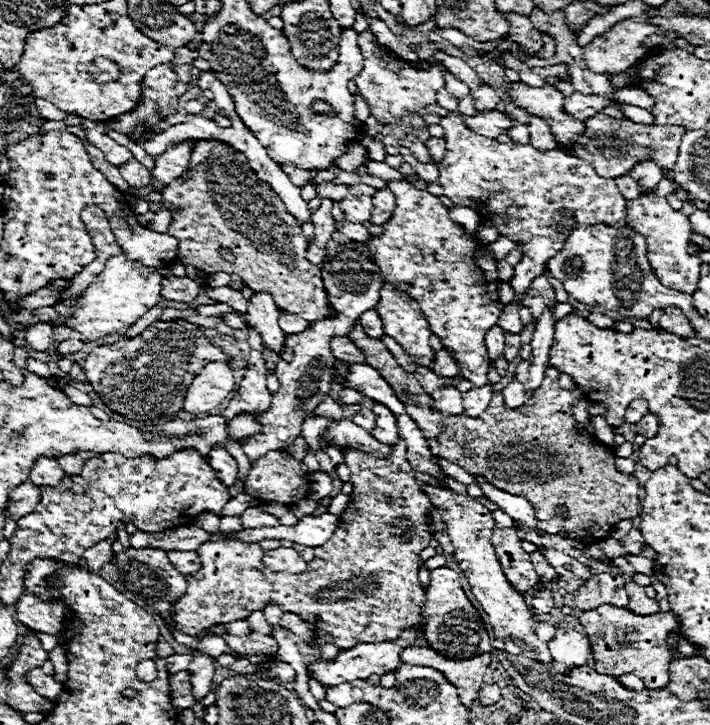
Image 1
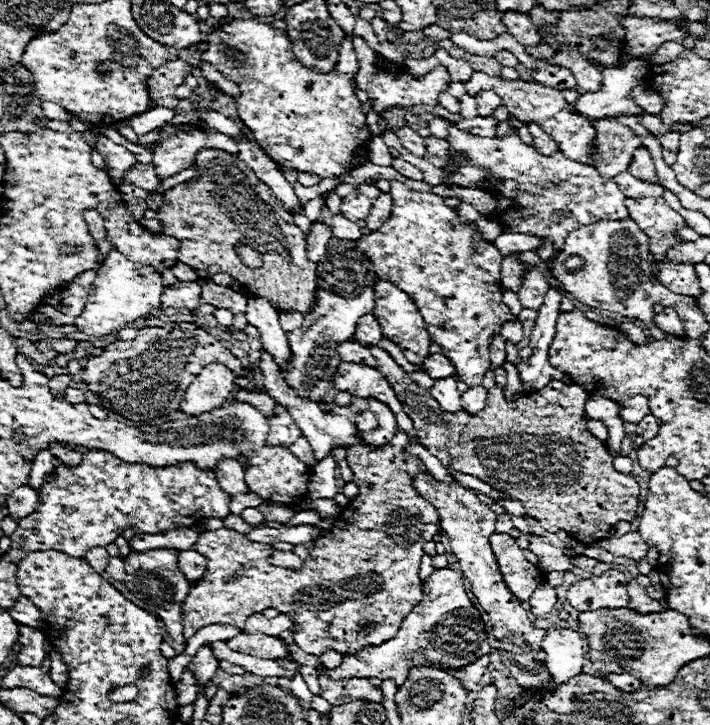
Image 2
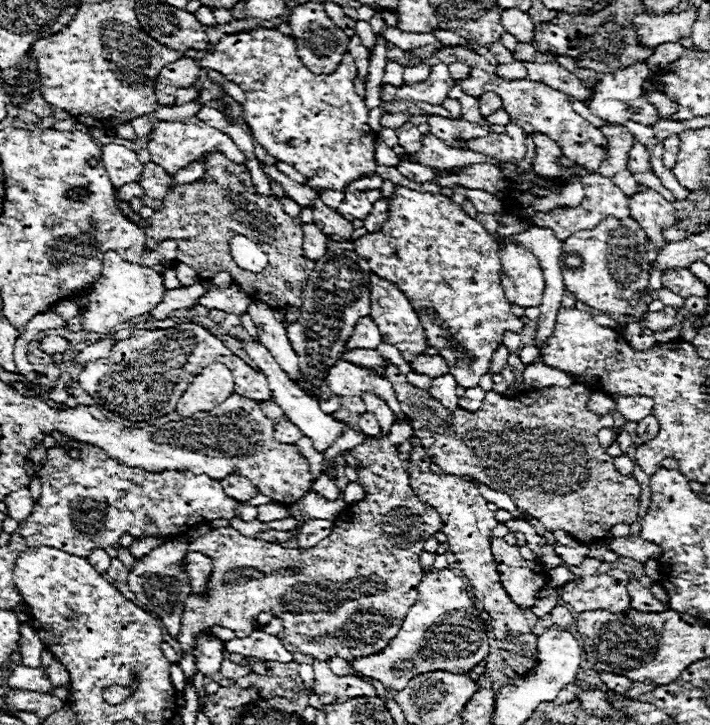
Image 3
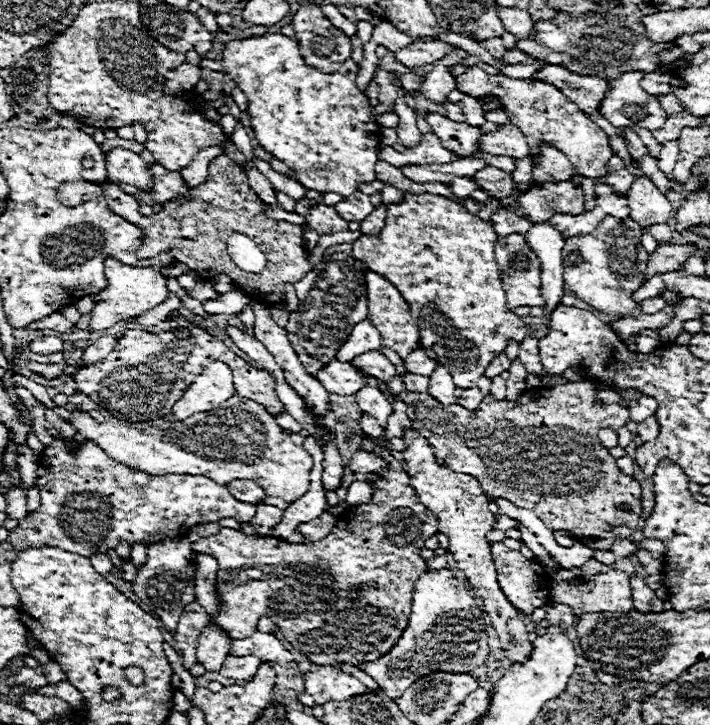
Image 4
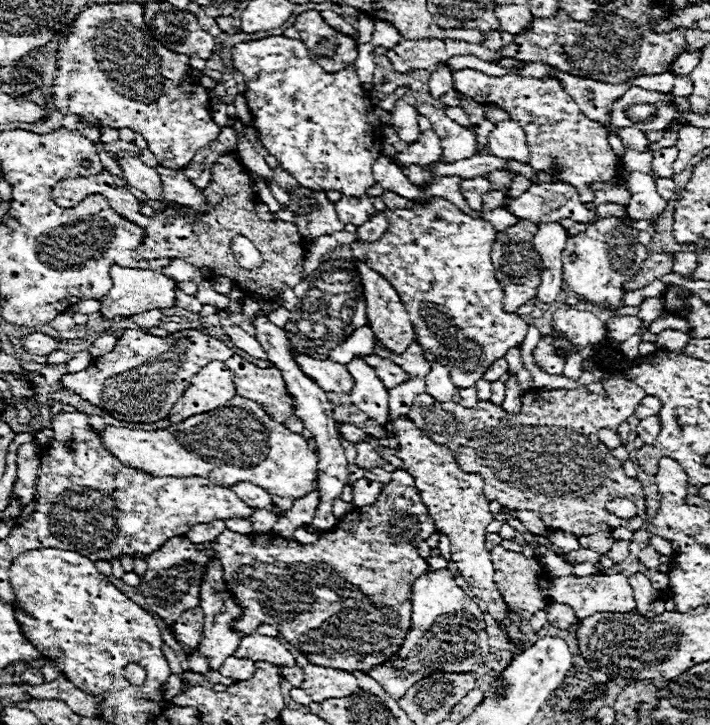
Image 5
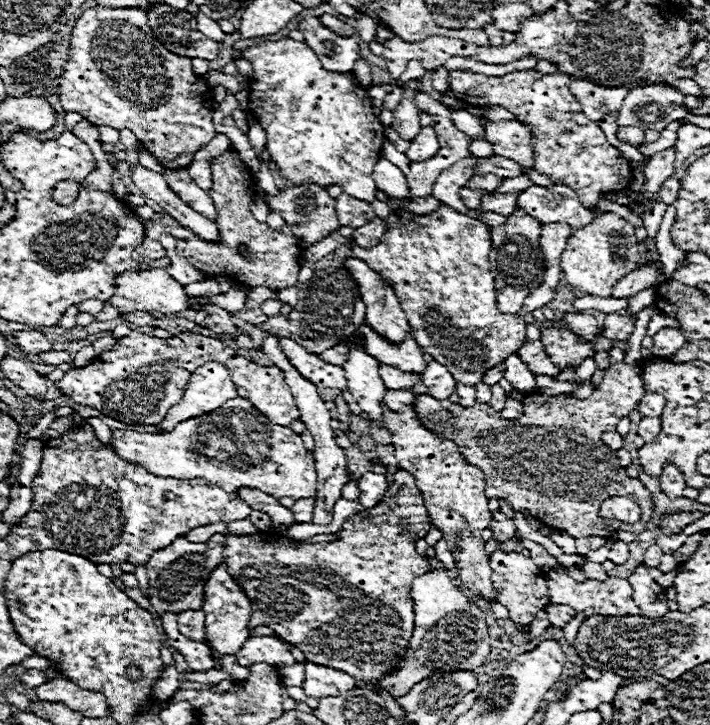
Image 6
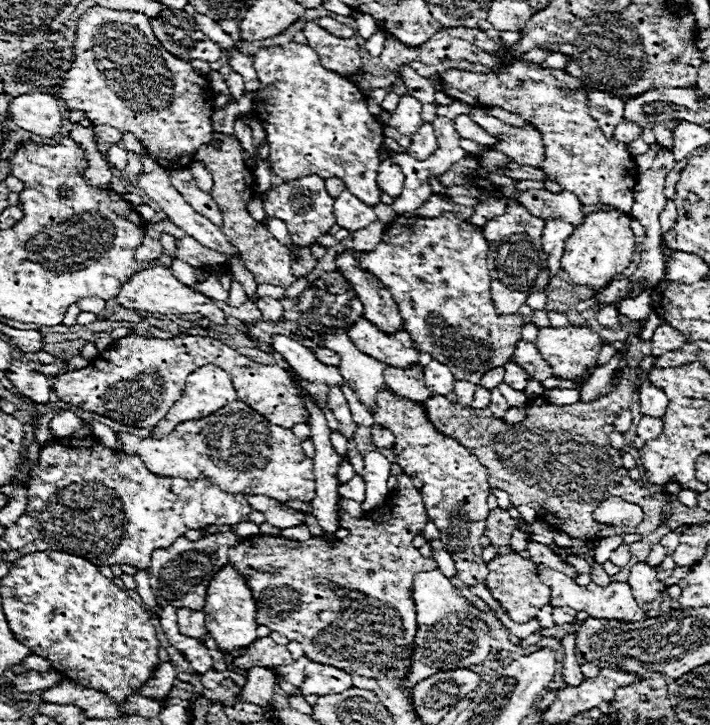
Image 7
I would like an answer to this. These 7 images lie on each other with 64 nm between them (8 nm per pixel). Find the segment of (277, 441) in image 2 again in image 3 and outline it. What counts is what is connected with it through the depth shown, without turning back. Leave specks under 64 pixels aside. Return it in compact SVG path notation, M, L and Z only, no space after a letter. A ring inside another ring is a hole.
M280 422L274 426L276 428L276 440L278 442L284 442L284 444L292 444L296 442L298 438L302 438L304 434L290 422Z

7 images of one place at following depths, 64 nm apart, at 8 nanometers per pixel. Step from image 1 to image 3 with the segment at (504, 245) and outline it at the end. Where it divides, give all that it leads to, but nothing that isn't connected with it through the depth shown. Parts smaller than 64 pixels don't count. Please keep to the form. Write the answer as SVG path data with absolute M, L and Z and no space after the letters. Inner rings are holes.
M532 226L530 230L518 234L516 238L542 262L546 288L544 288L544 298L538 316L538 332L536 332L536 346L540 348L542 342L546 342L546 338L552 334L552 328L556 324L556 314L560 310L560 300L566 292L562 280L562 268L560 268L562 242L554 236L550 228L538 228L538 226ZM538 360L536 364L526 366L523 374L524 383L527 388L542 389L548 386L564 386L568 388L570 384L574 384L574 378L568 376L566 372L560 370L552 370L546 364L542 364L542 360Z

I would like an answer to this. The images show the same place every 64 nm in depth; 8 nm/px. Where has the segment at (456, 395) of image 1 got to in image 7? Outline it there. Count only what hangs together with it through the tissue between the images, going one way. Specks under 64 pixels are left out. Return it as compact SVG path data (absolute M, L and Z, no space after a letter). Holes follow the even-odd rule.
M432 360L430 364L424 366L424 384L436 394L436 396L446 396L452 392L456 378L448 370L446 364Z

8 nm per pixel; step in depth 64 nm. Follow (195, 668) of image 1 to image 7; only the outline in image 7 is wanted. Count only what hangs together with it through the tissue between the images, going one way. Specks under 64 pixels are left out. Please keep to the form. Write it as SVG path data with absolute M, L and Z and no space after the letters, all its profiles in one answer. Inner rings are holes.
M226 564L210 582L208 596L206 596L206 630L216 640L216 646L220 650L236 650L252 644L256 640L256 600L252 596L252 590L246 584L246 578L232 566Z

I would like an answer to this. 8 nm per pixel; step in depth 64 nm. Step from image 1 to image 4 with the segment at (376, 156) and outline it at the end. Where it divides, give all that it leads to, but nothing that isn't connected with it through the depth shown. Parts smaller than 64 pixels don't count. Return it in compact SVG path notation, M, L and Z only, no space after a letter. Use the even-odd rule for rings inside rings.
M432 132L422 134L422 140L416 148L406 148L404 152L396 152L392 146L380 146L378 158L388 162L388 164L396 164L396 166L408 166L408 164L416 164L416 166L426 166L426 164L446 164L452 160L458 160L458 156L454 156L452 152L448 152L440 138ZM476 152L474 156L483 159L488 165L495 166L501 170L512 173L515 170L515 162L513 158L506 156L494 156L485 152Z

